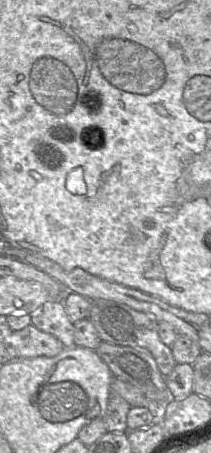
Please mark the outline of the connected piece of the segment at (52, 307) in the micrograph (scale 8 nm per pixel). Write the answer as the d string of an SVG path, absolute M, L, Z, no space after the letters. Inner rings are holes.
M48 301L30 315L34 327L55 336L67 348L76 347L74 324L68 318L63 301Z

